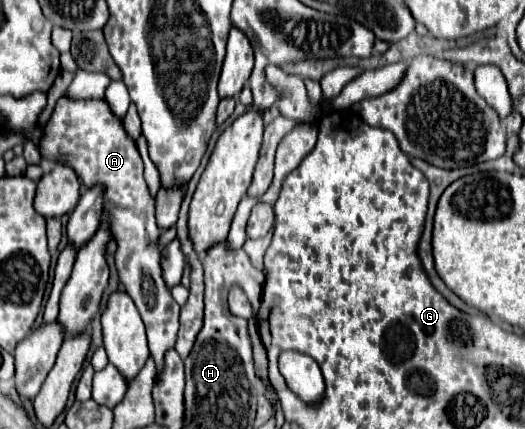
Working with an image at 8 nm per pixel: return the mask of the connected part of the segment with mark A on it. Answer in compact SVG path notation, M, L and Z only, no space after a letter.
M60 97L44 127L40 153L44 159L56 159L70 165L84 187L96 183L106 187L102 217L108 219L114 239L118 241L118 275L146 325L150 357L156 363L156 375L160 375L164 371L164 355L176 343L180 307L172 299L170 289L164 289L164 281L160 281L160 247L156 245L160 229L154 217L154 199L148 193L142 159L134 141L124 133L122 121L110 111L106 101L74 101Z

